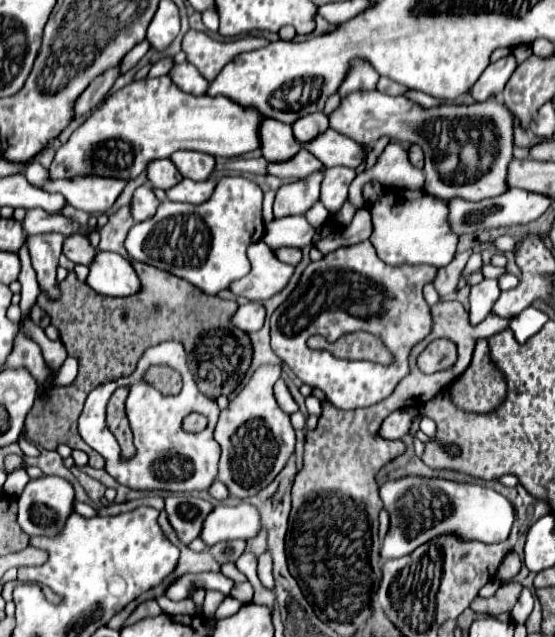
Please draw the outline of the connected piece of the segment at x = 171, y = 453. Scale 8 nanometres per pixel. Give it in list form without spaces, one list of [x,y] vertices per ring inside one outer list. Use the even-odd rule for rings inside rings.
[[[166,340],[166,342],[160,342],[152,348],[148,348],[142,354],[142,358],[138,360],[136,370],[130,376],[106,382],[90,392],[84,412],[80,416],[80,422],[78,422],[78,430],[80,430],[80,436],[84,438],[84,442],[104,456],[104,460],[106,460],[104,470],[118,484],[124,484],[134,490],[194,492],[194,490],[208,490],[210,484],[216,480],[220,446],[218,446],[218,442],[214,442],[212,434],[214,434],[214,422],[218,420],[218,414],[220,414],[220,408],[218,408],[216,400],[204,396],[198,390],[196,380],[188,368],[184,346],[180,342]],[[152,364],[166,364],[166,366],[176,368],[182,374],[184,386],[182,386],[180,394],[164,396],[154,386],[148,386],[146,382],[142,382],[144,372]],[[120,386],[130,386],[130,396],[126,400],[126,414],[130,420],[130,430],[134,434],[134,446],[136,446],[136,456],[130,460],[120,460],[120,446],[116,442],[116,436],[108,430],[106,416],[104,416],[106,404],[108,404],[112,392]],[[190,412],[204,414],[208,418],[206,430],[202,430],[202,432],[182,430],[182,420]]]

